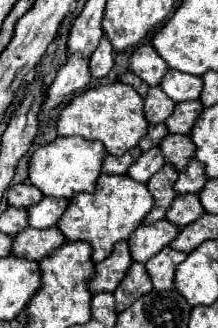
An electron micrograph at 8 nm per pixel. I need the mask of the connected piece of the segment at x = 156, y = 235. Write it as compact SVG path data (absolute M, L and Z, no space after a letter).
M159 220L149 226L139 226L129 238L129 248L131 248L133 260L145 262L145 260L153 258L157 252L161 252L161 248L169 246L175 240L177 232L179 232L179 228L175 224L171 224L169 220Z

